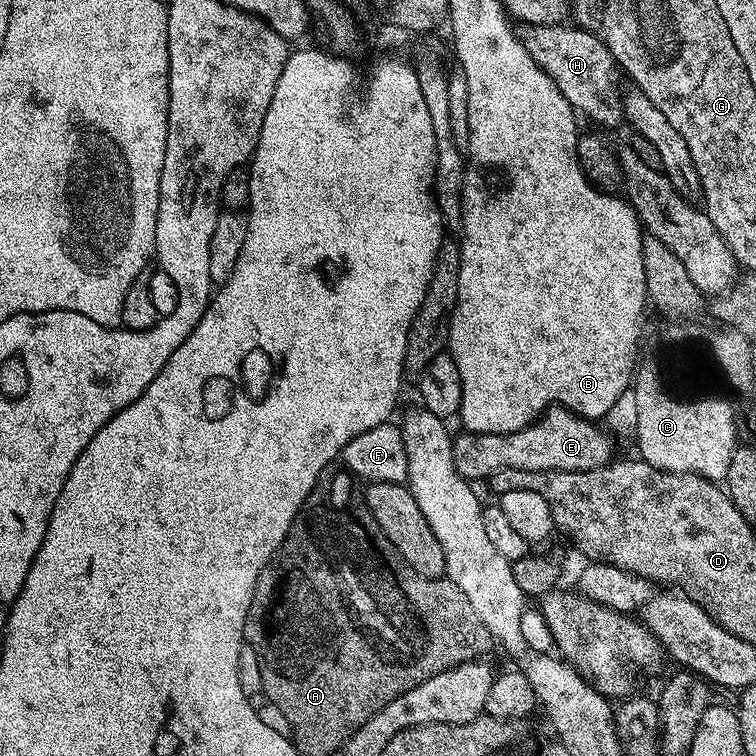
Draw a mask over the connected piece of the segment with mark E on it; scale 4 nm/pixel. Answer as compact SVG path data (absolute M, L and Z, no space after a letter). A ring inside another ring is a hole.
M559 406L547 409L543 415L522 430L502 434L461 431L459 435L452 442L454 466L462 479L469 482L487 481L488 477L498 470L531 472L594 470L604 467L613 459L613 437L599 423L586 420L583 416Z

